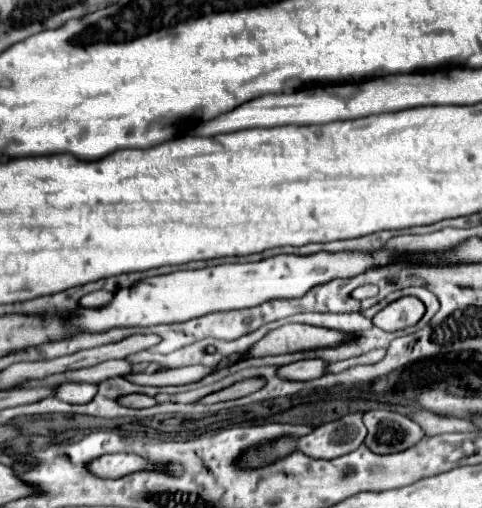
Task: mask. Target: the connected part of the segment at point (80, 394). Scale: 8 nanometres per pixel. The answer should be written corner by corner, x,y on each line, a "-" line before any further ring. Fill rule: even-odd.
64,383
60,385
56,397
66,403
90,403
98,393
96,383

